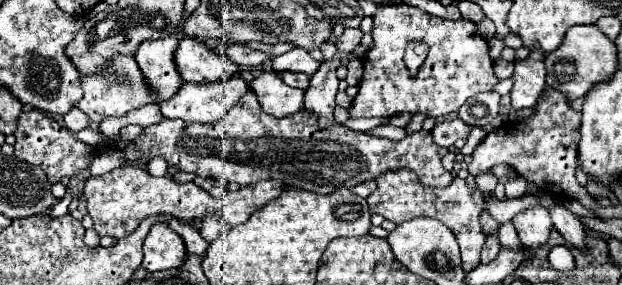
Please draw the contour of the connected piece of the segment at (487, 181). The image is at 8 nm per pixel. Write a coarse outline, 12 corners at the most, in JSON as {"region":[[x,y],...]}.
{"region":[[490,173],[476,177],[478,191],[492,193],[498,179]]}

